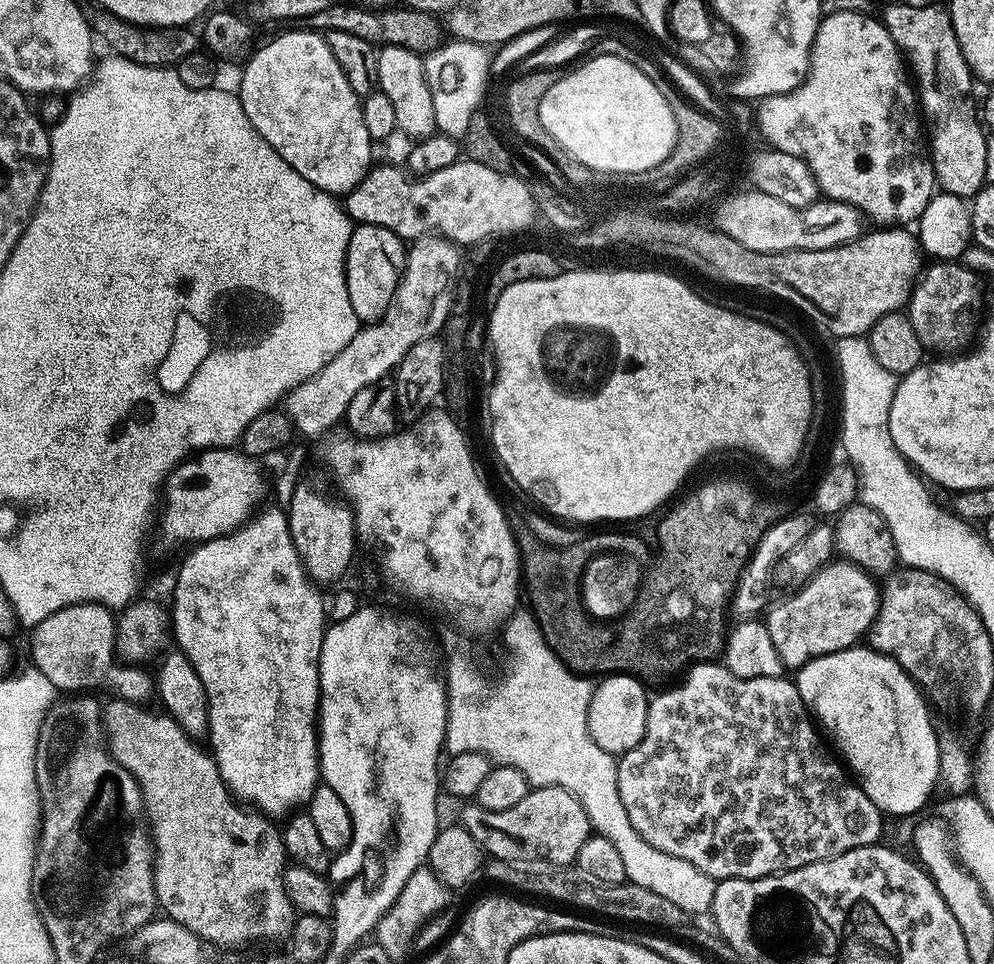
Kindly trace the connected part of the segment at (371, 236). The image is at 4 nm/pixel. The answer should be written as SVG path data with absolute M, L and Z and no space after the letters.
M356 224L352 229L352 237L348 243L348 253L344 256L344 277L350 294L350 306L354 306L354 314L362 322L375 322L384 315L394 298L394 290L400 285L400 277L404 270L406 244L399 236L377 224Z

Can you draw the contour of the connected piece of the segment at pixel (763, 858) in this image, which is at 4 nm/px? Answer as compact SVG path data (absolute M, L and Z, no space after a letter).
M720 662L693 663L687 669L687 674L688 677L677 688L672 688L661 696L651 697L650 704L654 709L654 719L649 718L646 722L642 742L638 742L630 751L619 757L616 765L618 794L622 806L626 806L626 814L630 814L630 823L634 825L634 830L638 830L638 834L642 834L642 838L646 838L646 842L650 842L654 850L674 854L674 858L682 858L690 862L690 866L698 866L698 870L710 874L719 882L721 880L761 880L764 876L793 872L795 868L829 860L855 848L871 848L879 841L876 839L884 828L883 822L880 821L882 819L880 809L874 806L874 802L870 802L870 798L866 798L859 784L850 779L845 765L831 751L828 753L820 745L821 733L791 679L784 676L738 678Z

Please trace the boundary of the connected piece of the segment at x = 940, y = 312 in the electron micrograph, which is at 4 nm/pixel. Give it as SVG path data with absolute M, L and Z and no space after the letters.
M932 262L919 273L911 286L906 305L906 315L914 326L925 349L940 348L956 336L960 328L960 315L968 308L968 303L976 296L977 273L960 262Z

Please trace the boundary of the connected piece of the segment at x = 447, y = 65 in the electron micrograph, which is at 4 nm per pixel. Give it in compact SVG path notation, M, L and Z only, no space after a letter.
M465 40L441 43L423 57L424 76L434 98L434 118L441 133L463 137L470 126L472 115L481 111L484 91L490 77L490 52L483 44L471 44Z

